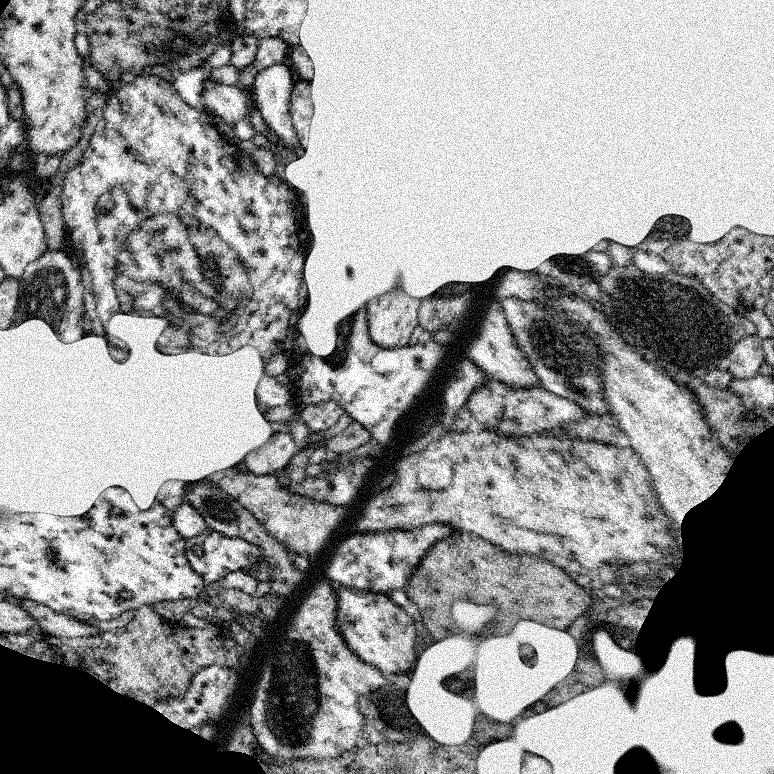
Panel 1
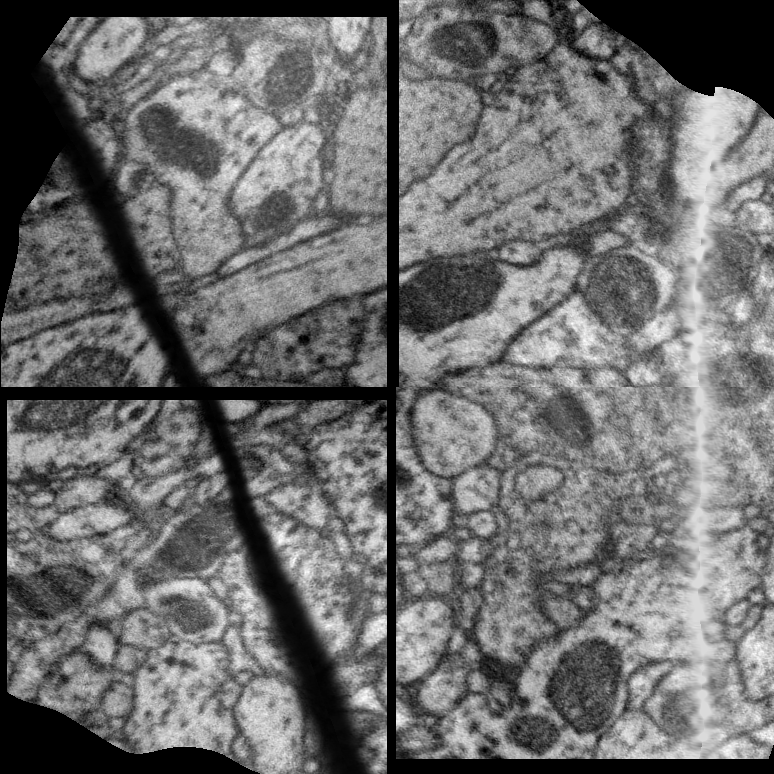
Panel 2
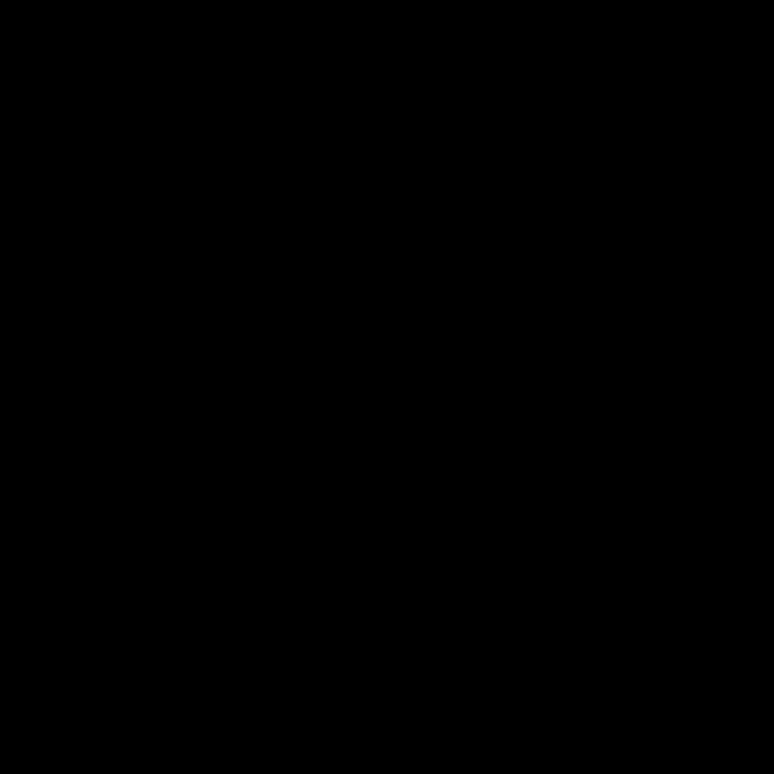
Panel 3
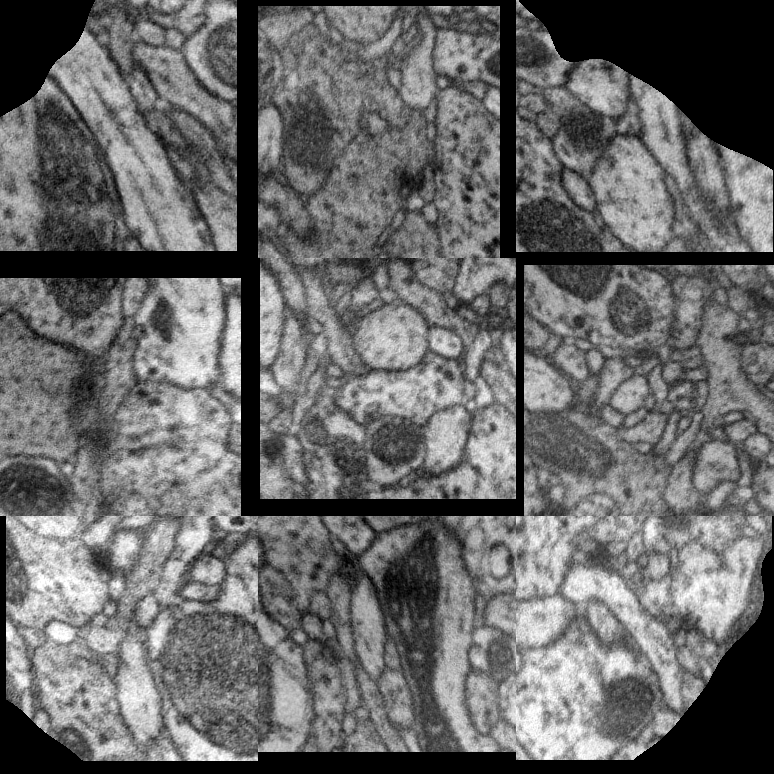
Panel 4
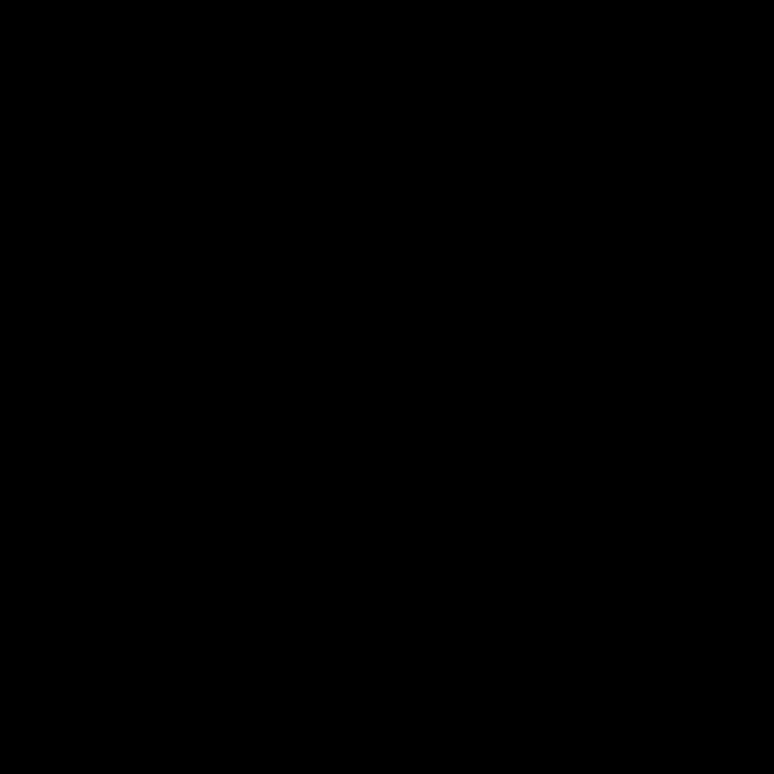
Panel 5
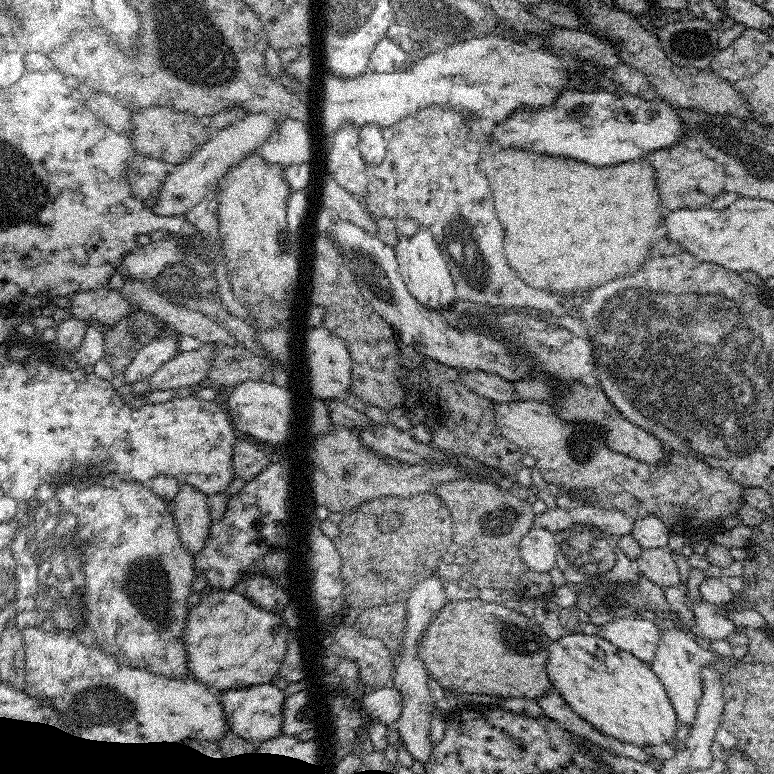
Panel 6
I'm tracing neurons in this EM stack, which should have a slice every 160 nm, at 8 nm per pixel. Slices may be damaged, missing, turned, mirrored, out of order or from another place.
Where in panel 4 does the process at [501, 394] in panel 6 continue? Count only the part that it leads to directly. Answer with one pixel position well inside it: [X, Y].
[289, 364]

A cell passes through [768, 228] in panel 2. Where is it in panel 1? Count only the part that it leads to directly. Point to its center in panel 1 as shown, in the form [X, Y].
[746, 357]

